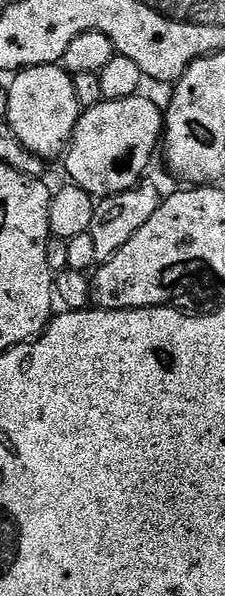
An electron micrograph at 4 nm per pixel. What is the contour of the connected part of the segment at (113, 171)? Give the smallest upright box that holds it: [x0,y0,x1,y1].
[64,95,163,199]

